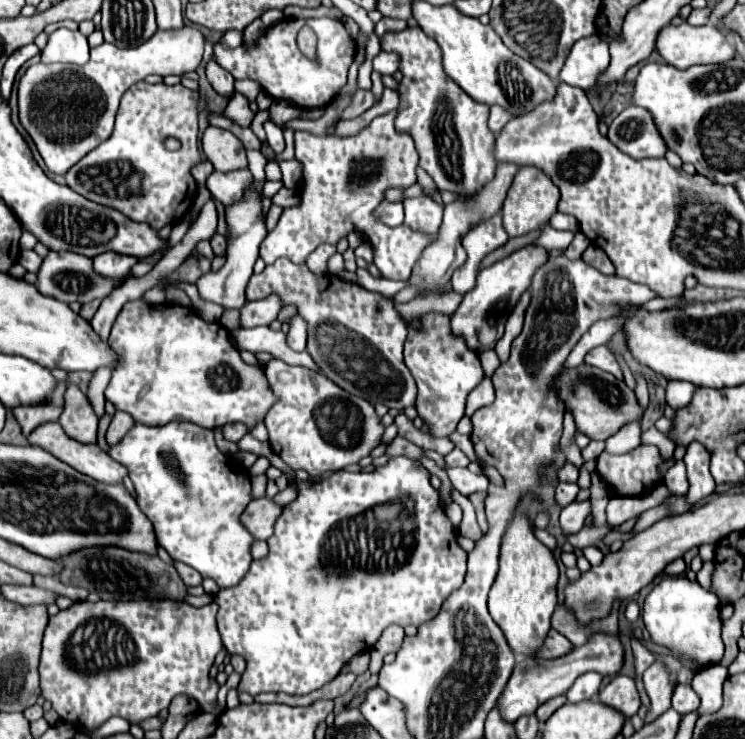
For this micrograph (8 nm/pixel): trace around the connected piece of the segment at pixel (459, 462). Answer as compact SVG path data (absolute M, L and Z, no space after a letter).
M454 447L454 449L444 457L444 461L446 461L448 467L468 467L468 465L470 465L470 459L468 459L458 447Z

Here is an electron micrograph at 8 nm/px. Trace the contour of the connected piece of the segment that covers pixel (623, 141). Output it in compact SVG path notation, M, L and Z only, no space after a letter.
M636 105L626 107L610 123L608 139L618 145L620 151L638 159L664 157L664 153L668 151L650 111Z

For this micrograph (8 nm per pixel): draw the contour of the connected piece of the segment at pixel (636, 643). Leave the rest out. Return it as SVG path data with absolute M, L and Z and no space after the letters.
M635 637L631 638L631 647L635 657L635 683L640 695L641 702L647 709L650 706L650 700L647 696L643 681L642 675L644 671L656 660L654 654L650 652L641 641Z

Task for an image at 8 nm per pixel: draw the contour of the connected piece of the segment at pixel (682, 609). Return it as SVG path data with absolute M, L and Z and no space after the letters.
M684 575L664 577L652 593L646 597L642 609L644 625L654 643L694 657L702 667L716 665L724 655L724 643L720 637L720 603L714 593L700 587L698 581L690 581Z

